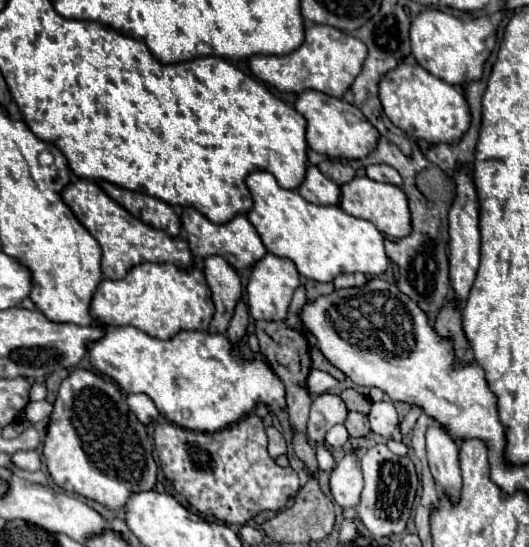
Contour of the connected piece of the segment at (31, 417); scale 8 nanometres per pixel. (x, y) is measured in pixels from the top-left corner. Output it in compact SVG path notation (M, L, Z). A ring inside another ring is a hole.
M42 400L42 402L30 402L28 408L26 408L26 418L28 418L28 422L36 424L36 422L48 418L50 412L52 412L52 404L48 404L46 400Z

